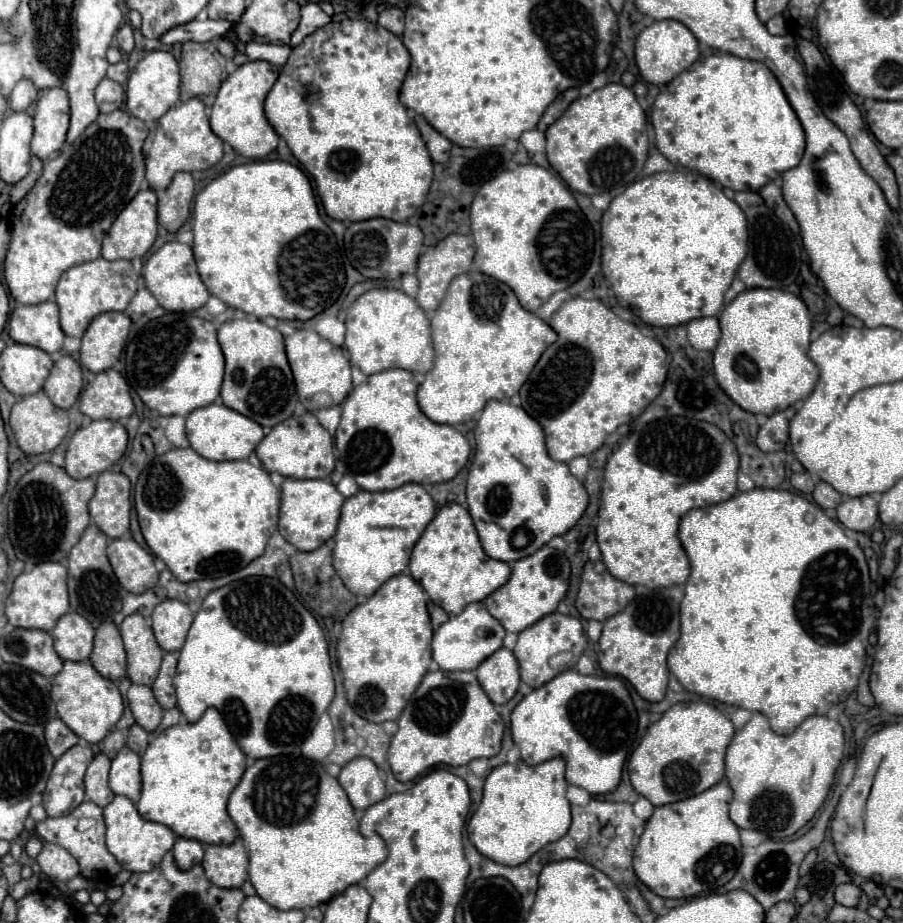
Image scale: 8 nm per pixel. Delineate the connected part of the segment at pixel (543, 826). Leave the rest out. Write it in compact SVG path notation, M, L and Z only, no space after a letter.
M549 759L537 767L525 765L517 761L515 765L499 765L495 767L489 777L485 779L483 801L475 809L473 817L467 823L467 837L477 847L477 851L495 863L501 865L521 865L531 855L535 855L547 843L561 839L571 825L571 803L565 797L567 781L565 781L565 761L563 759Z

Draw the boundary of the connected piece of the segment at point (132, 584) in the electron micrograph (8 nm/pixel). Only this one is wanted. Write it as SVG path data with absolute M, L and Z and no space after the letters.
M111 539L107 547L107 557L119 583L129 593L143 593L155 587L159 573L153 565L153 555L147 549L143 549L135 539Z

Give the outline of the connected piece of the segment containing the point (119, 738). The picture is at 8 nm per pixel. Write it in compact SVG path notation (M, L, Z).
M115 729L115 731L111 731L111 733L103 739L103 749L101 749L101 751L103 751L109 759L113 759L115 753L117 753L125 743L127 743L127 735L125 735L125 731Z

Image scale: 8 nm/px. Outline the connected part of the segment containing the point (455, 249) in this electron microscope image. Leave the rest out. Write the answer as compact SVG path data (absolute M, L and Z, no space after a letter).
M449 235L443 241L439 241L437 245L425 249L425 253L419 257L419 267L417 267L417 279L419 279L419 295L417 295L417 303L425 309L437 309L437 305L441 303L449 283L453 277L467 273L471 269L473 263L473 255L475 255L475 245L473 245L473 237L471 235Z

